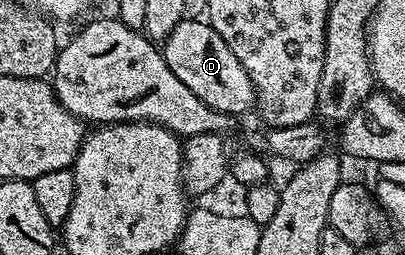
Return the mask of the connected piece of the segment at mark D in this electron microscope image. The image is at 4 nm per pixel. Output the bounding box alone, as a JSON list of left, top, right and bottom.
[161,18,256,118]

